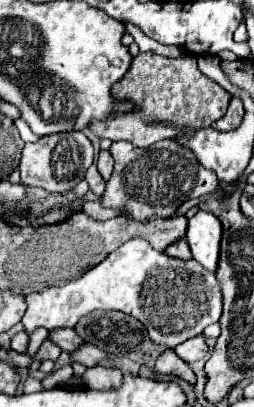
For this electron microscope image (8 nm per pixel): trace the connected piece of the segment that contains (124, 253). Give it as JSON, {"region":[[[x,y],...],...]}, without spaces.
{"region":[[[131,238],[111,252],[95,268],[61,288],[45,288],[25,296],[27,312],[21,320],[23,330],[31,334],[35,328],[75,328],[75,324],[93,310],[119,310],[145,324],[151,340],[165,348],[203,334],[203,330],[221,318],[221,286],[213,272],[199,266],[197,260],[171,258],[157,252],[143,238]]]}

